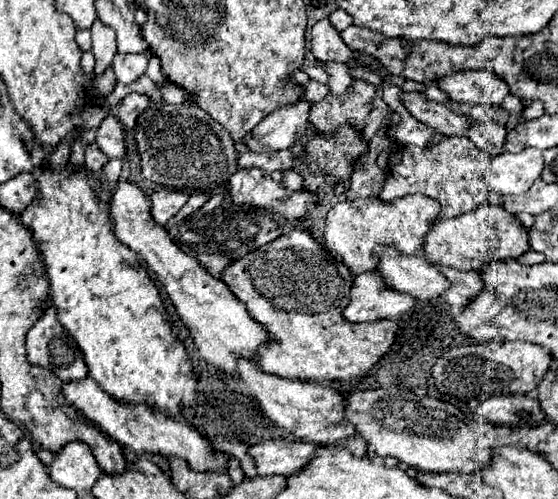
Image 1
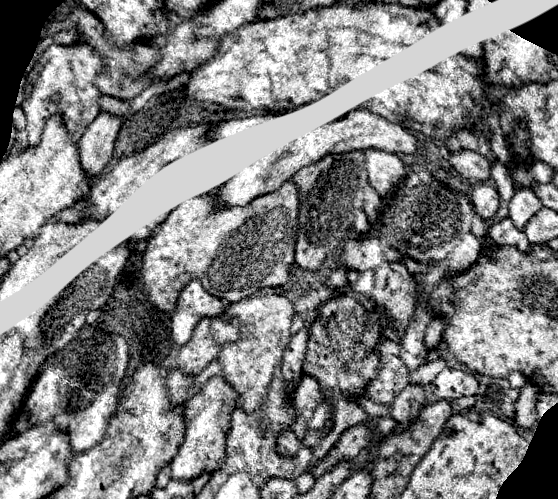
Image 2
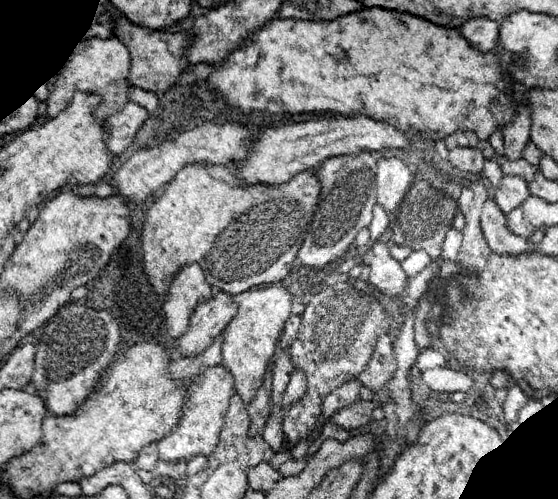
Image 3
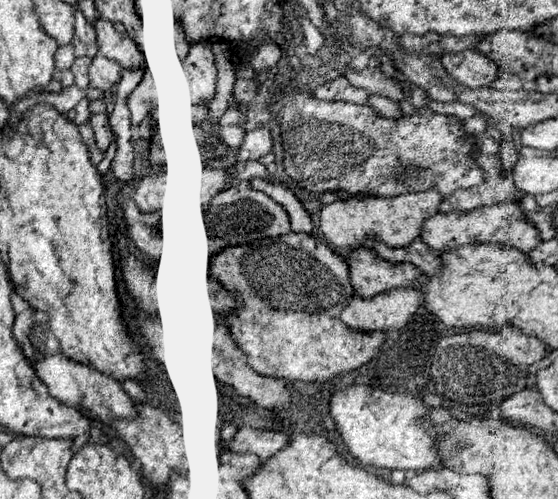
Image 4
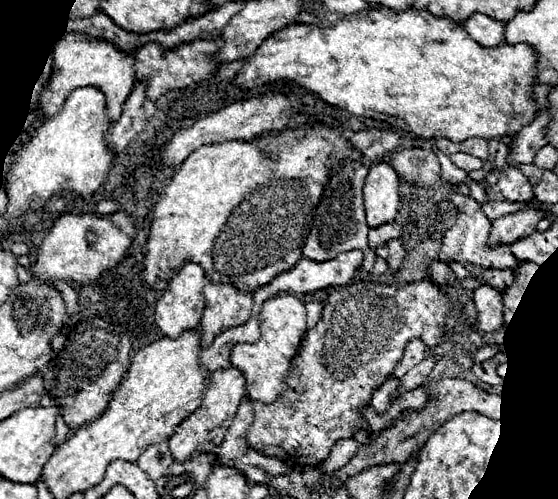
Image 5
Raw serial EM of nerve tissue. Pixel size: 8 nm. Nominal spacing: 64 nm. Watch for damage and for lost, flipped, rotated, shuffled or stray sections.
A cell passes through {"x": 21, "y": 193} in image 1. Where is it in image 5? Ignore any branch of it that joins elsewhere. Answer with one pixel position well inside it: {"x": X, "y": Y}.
{"x": 488, "y": 33}

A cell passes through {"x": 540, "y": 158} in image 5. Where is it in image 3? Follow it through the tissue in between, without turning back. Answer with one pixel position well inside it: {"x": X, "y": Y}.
{"x": 552, "y": 170}

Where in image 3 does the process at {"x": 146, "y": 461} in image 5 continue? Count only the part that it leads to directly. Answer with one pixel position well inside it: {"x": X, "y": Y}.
{"x": 147, "y": 458}

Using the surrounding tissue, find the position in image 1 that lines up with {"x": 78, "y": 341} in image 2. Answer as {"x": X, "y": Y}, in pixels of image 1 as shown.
{"x": 448, "y": 397}

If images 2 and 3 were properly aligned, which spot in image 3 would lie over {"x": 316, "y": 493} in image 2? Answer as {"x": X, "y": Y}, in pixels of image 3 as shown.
{"x": 302, "y": 478}

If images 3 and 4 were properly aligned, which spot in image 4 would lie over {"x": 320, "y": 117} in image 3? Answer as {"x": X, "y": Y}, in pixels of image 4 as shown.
{"x": 125, "y": 286}

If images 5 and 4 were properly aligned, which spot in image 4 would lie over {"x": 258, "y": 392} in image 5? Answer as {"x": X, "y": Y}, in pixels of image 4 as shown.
{"x": 427, "y": 202}

